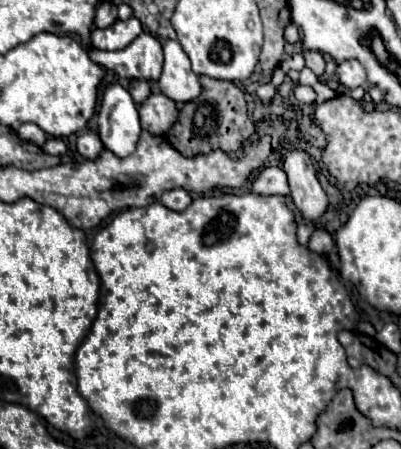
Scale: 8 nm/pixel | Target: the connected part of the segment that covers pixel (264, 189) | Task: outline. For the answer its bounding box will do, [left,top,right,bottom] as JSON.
[251,166,289,196]

